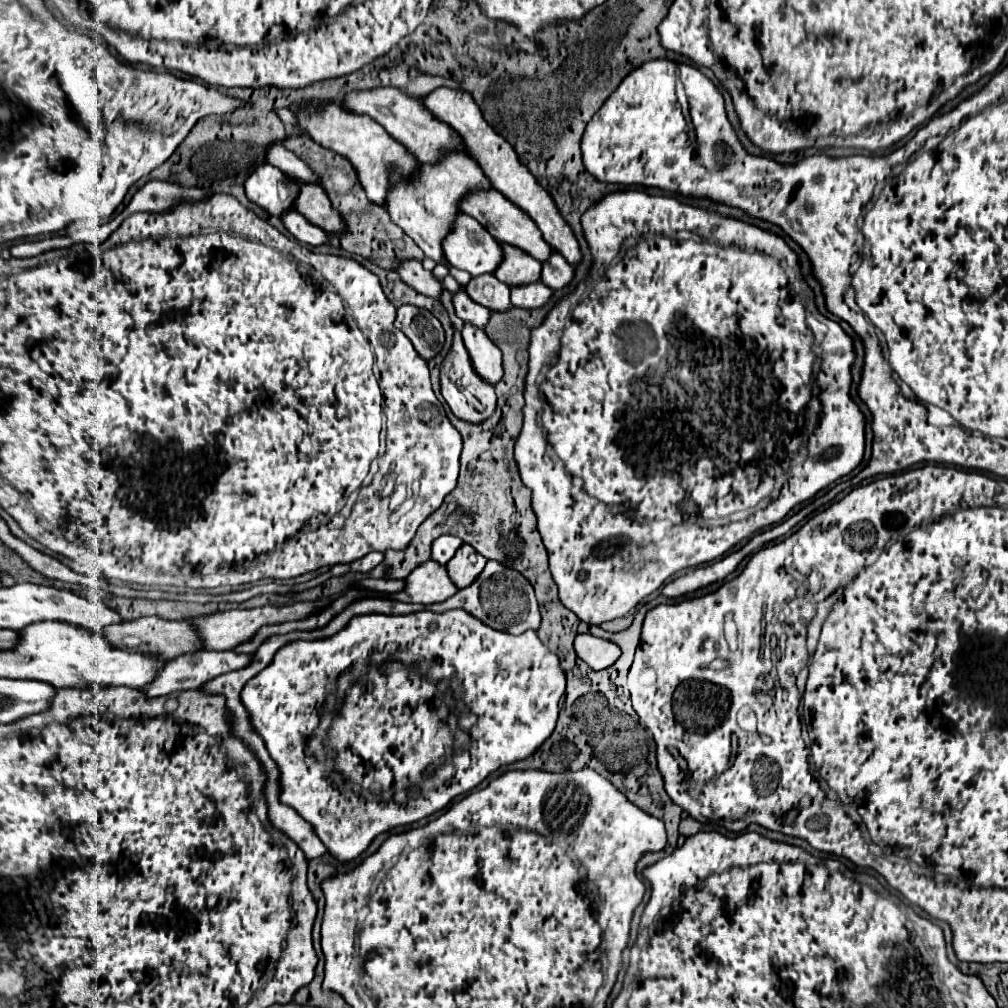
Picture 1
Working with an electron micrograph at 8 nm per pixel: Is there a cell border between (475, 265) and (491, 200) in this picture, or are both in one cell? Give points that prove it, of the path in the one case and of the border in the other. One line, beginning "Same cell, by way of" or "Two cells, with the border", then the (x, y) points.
Two cells, with the border (462, 213), (475, 218), (500, 244)

